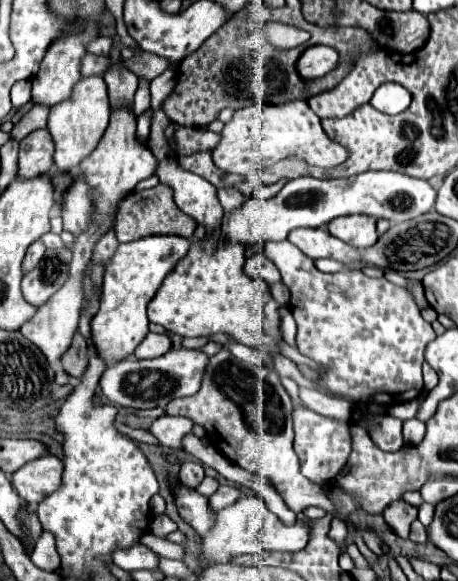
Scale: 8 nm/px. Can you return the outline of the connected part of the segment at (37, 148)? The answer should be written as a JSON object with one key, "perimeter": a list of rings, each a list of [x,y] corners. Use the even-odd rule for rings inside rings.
{"perimeter":[[[37,129],[21,141],[19,149],[19,177],[33,179],[47,175],[53,167],[53,141],[47,129]]]}

